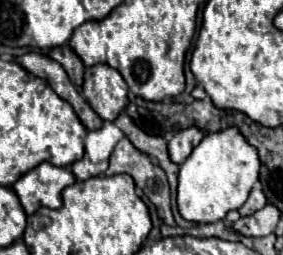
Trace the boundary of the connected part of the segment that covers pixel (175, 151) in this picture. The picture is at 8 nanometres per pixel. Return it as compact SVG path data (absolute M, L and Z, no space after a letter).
M187 128L185 132L177 132L175 136L171 136L171 140L169 140L171 162L181 166L189 158L189 154L193 152L193 148L203 140L203 136L205 134L199 128Z

